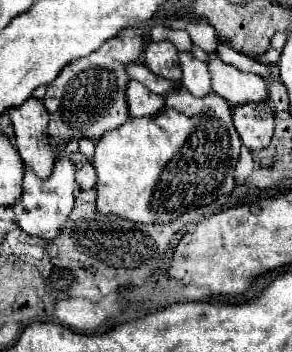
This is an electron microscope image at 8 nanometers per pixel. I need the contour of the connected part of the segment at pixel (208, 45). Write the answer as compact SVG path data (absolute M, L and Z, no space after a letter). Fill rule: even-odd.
M168 18L166 20L166 26L170 28L180 28L180 30L186 30L190 32L190 38L194 44L198 44L204 52L214 52L216 46L218 46L218 36L216 36L216 30L206 22L206 20L200 20L200 22L188 22L184 18Z

